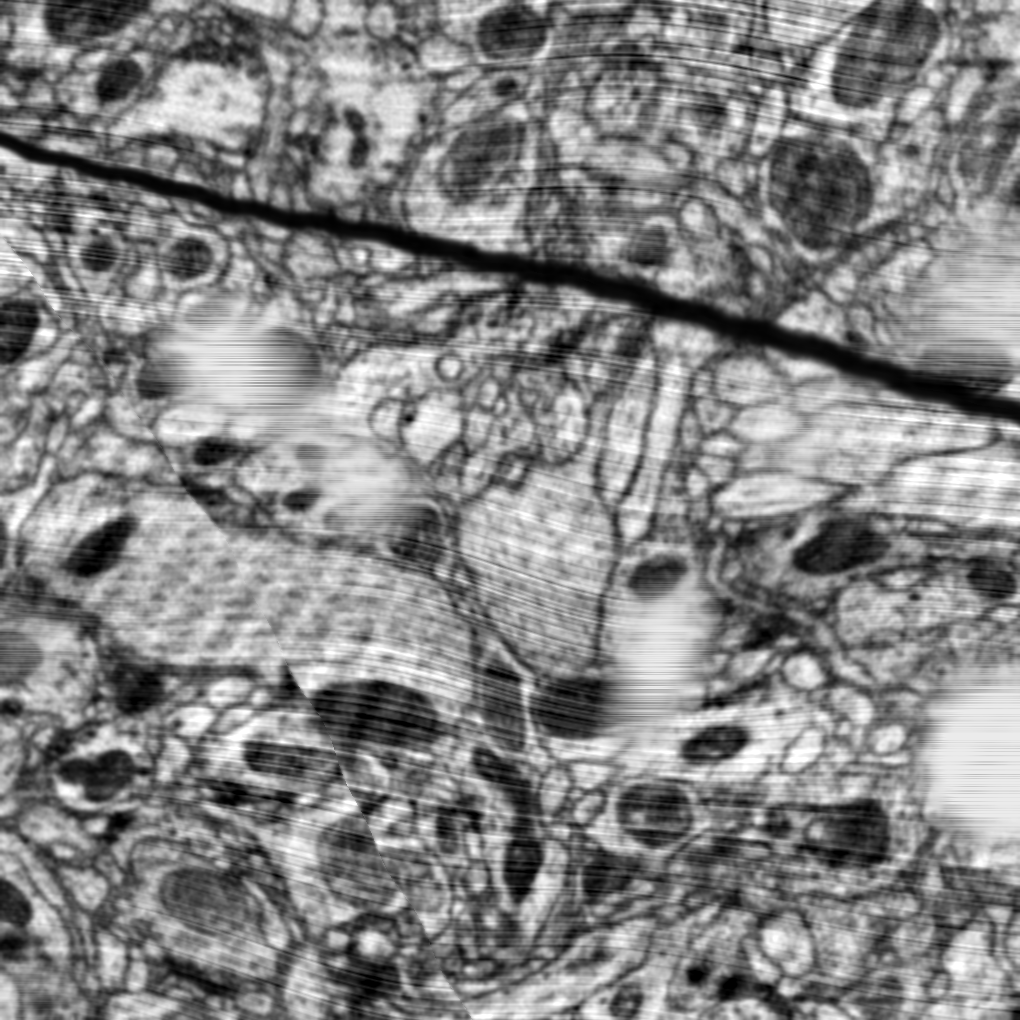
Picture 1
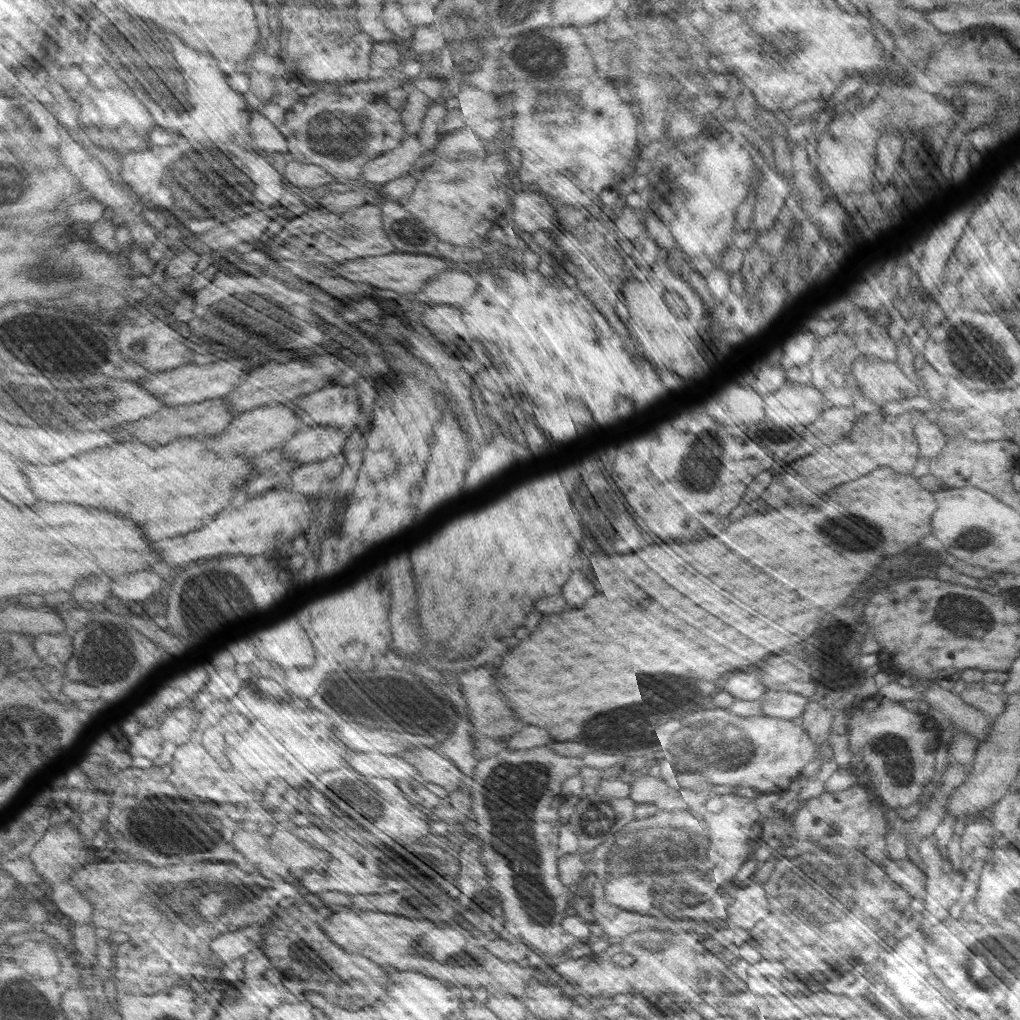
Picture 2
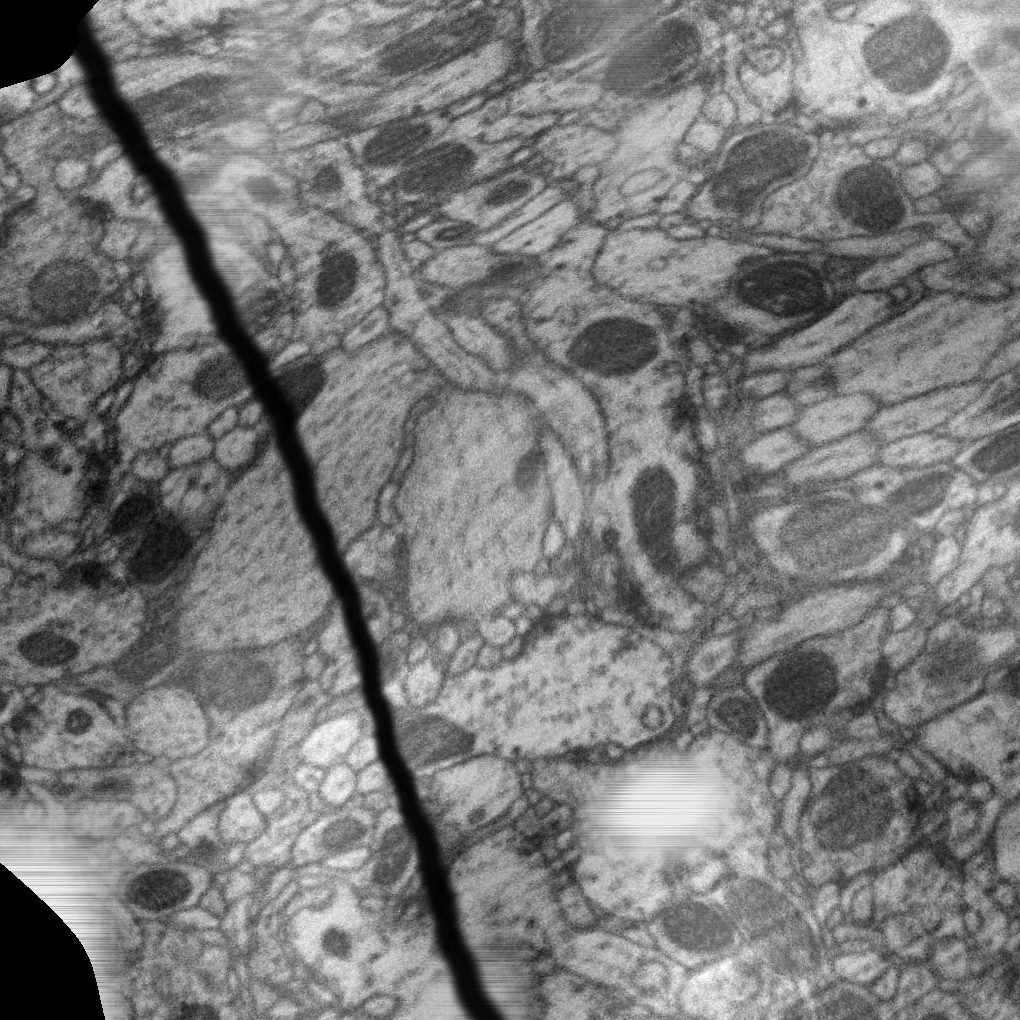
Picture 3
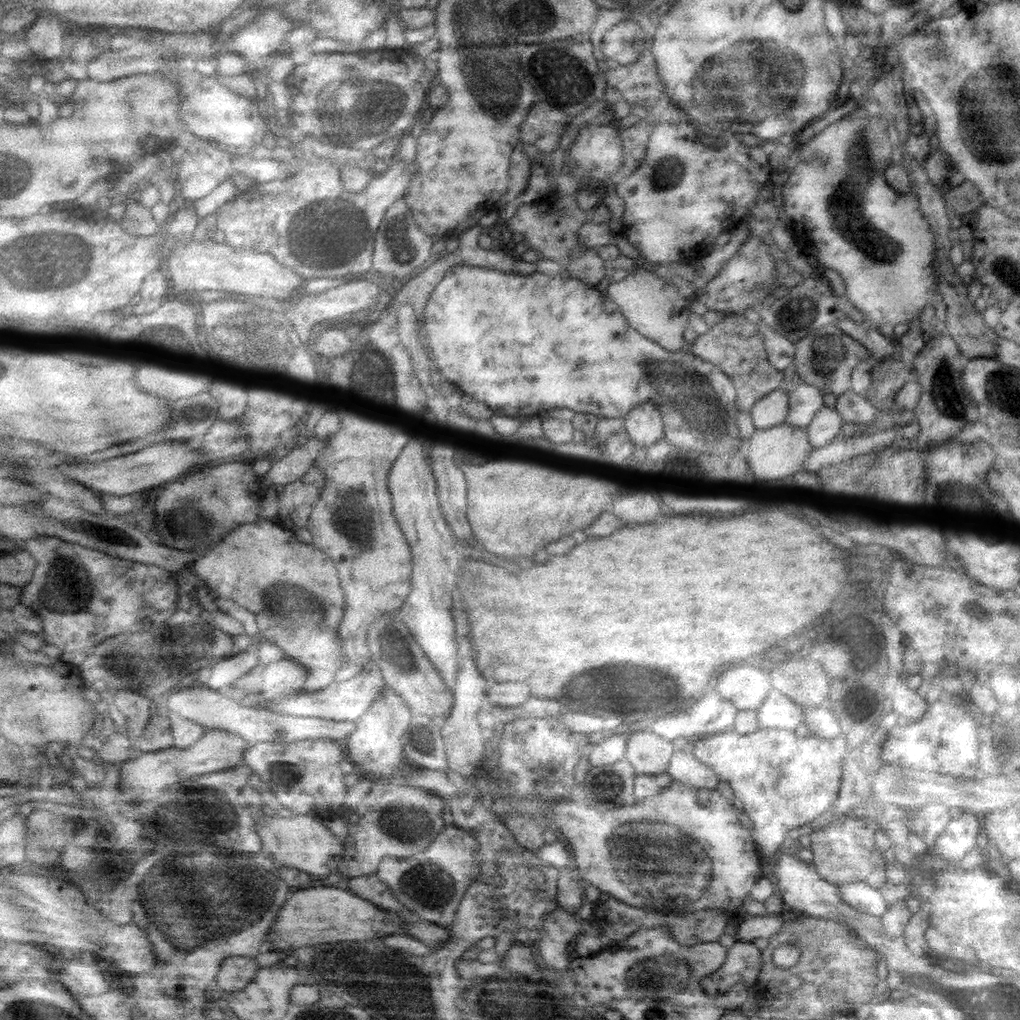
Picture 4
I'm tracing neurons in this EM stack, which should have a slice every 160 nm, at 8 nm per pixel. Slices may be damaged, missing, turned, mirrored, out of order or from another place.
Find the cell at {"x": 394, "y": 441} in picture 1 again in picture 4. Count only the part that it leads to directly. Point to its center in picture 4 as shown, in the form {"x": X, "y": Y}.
{"x": 645, "y": 425}

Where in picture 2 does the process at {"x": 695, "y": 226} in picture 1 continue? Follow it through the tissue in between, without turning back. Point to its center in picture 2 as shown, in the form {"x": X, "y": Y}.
{"x": 338, "y": 203}

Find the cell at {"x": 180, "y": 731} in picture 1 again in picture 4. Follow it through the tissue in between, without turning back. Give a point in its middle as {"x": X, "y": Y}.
{"x": 778, "y": 711}

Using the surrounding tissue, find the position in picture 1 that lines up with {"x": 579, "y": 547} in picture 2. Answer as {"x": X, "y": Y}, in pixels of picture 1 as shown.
{"x": 446, "y": 527}

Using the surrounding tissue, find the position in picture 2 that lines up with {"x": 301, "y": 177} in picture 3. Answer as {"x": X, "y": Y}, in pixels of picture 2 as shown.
{"x": 507, "y": 912}

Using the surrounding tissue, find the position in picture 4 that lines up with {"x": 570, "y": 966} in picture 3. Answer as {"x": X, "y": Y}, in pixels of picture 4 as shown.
{"x": 675, "y": 98}

